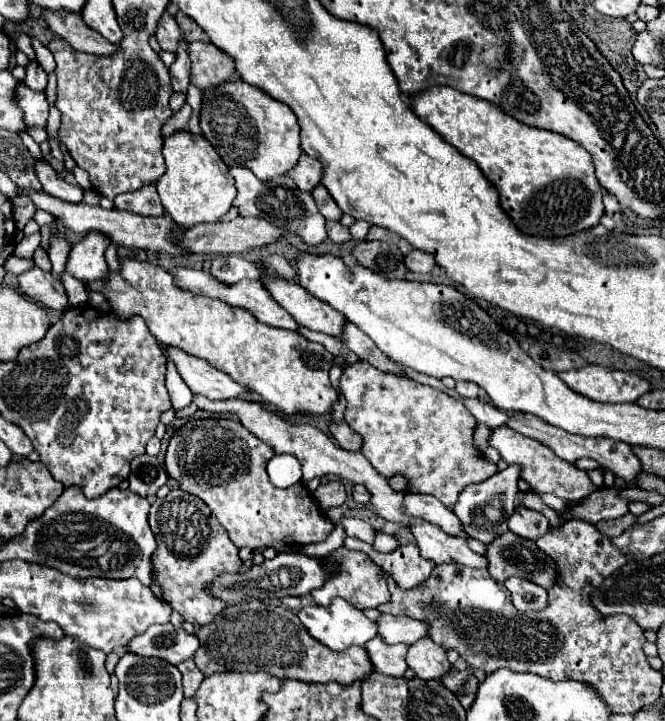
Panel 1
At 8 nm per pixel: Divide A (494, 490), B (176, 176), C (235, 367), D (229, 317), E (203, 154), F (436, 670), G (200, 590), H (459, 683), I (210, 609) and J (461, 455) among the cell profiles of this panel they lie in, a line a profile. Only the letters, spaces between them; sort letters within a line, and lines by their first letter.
A
B E
C D
F
G I
H
J

